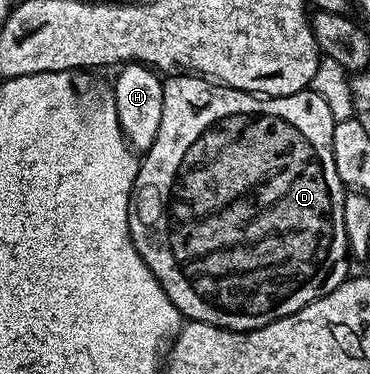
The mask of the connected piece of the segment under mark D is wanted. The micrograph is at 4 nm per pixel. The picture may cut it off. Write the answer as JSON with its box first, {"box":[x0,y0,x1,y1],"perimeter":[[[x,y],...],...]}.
{"box":[129,74,350,332],"perimeter":[[[173,74],[163,86],[163,122],[151,150],[140,157],[133,193],[129,199],[129,233],[139,258],[155,274],[159,286],[171,298],[186,321],[198,320],[227,328],[231,332],[250,332],[284,316],[295,314],[303,306],[331,294],[350,275],[347,234],[343,230],[343,202],[346,187],[335,170],[333,125],[327,102],[310,90],[290,96],[259,96],[238,88],[224,87],[204,76]]]}

